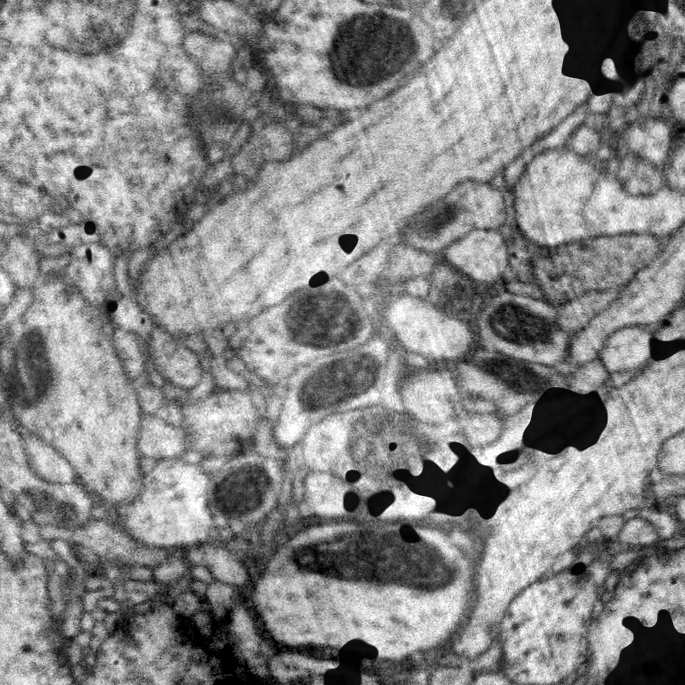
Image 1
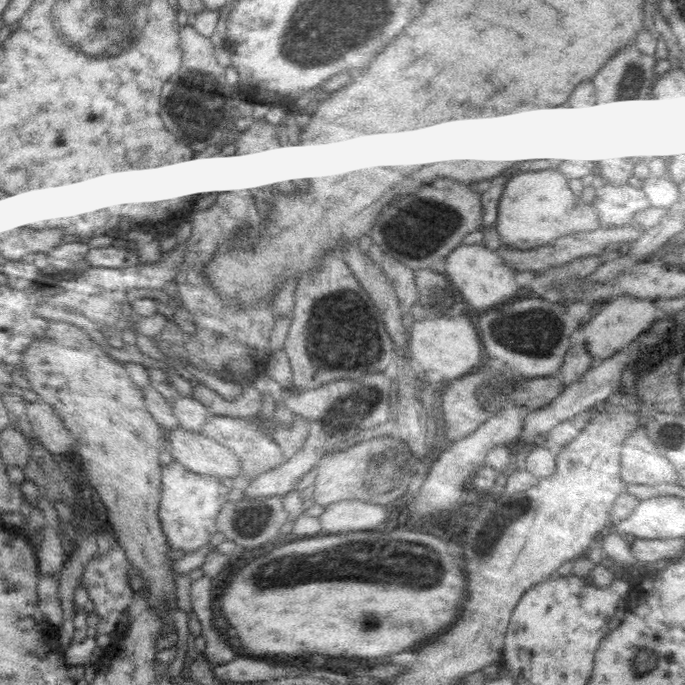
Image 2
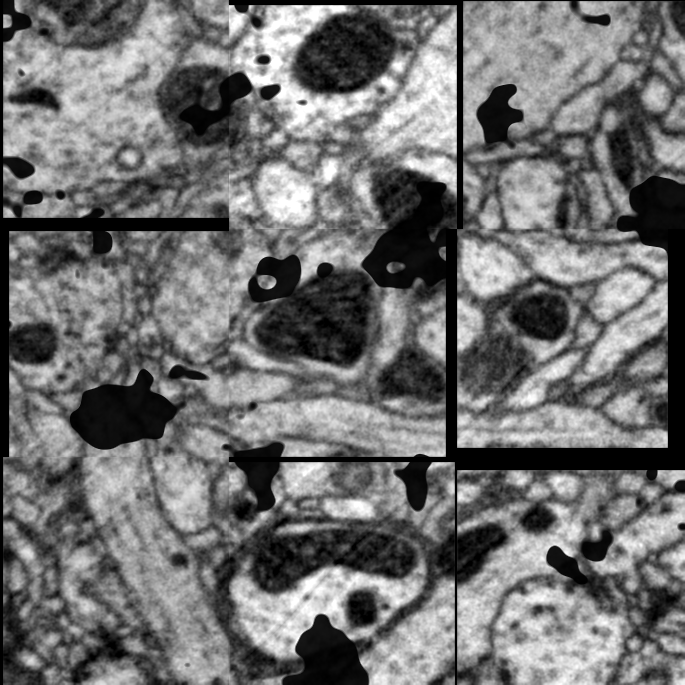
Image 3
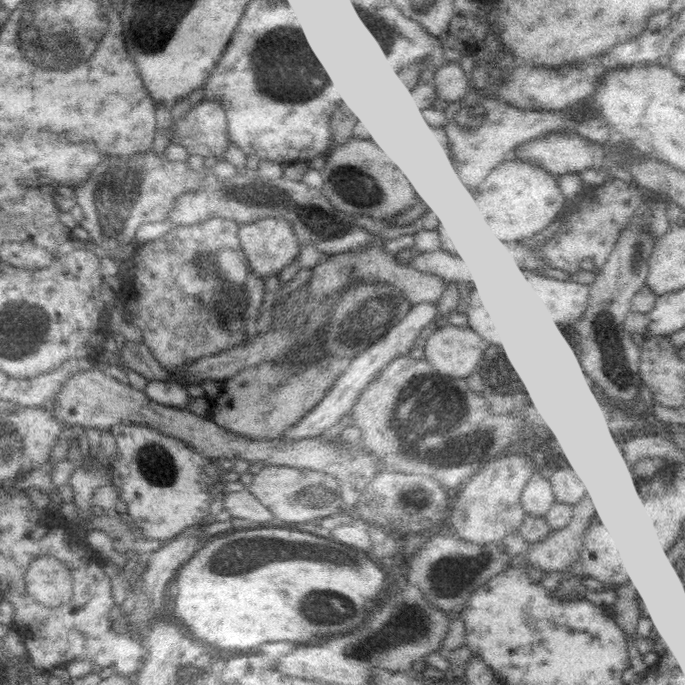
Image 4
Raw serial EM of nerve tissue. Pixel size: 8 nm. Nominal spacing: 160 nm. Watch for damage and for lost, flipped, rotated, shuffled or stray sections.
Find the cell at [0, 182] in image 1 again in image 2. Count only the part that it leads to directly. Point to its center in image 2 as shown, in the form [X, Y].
[15, 243]

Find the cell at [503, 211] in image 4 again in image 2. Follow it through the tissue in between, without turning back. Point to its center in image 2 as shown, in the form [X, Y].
[538, 210]

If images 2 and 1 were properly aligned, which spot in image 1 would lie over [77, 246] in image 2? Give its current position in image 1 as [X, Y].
[78, 221]

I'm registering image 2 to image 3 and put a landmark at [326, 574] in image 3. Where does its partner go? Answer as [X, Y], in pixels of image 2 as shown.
[320, 584]

